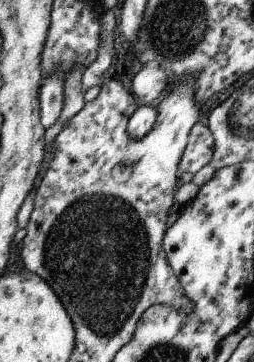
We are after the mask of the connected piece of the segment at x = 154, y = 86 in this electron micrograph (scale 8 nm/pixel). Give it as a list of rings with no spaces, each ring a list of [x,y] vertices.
[[[153,64],[143,66],[132,80],[132,91],[135,92],[145,104],[157,99],[171,80],[167,72]]]

